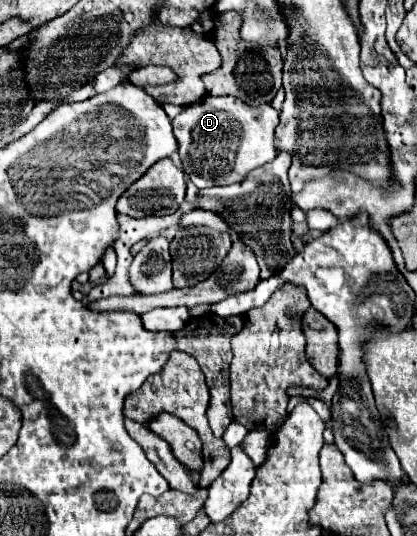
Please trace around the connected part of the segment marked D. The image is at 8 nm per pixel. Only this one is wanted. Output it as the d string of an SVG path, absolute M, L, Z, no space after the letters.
M205 96L173 118L183 170L197 188L229 186L277 156L275 128L279 112L269 104L249 106L233 96Z

